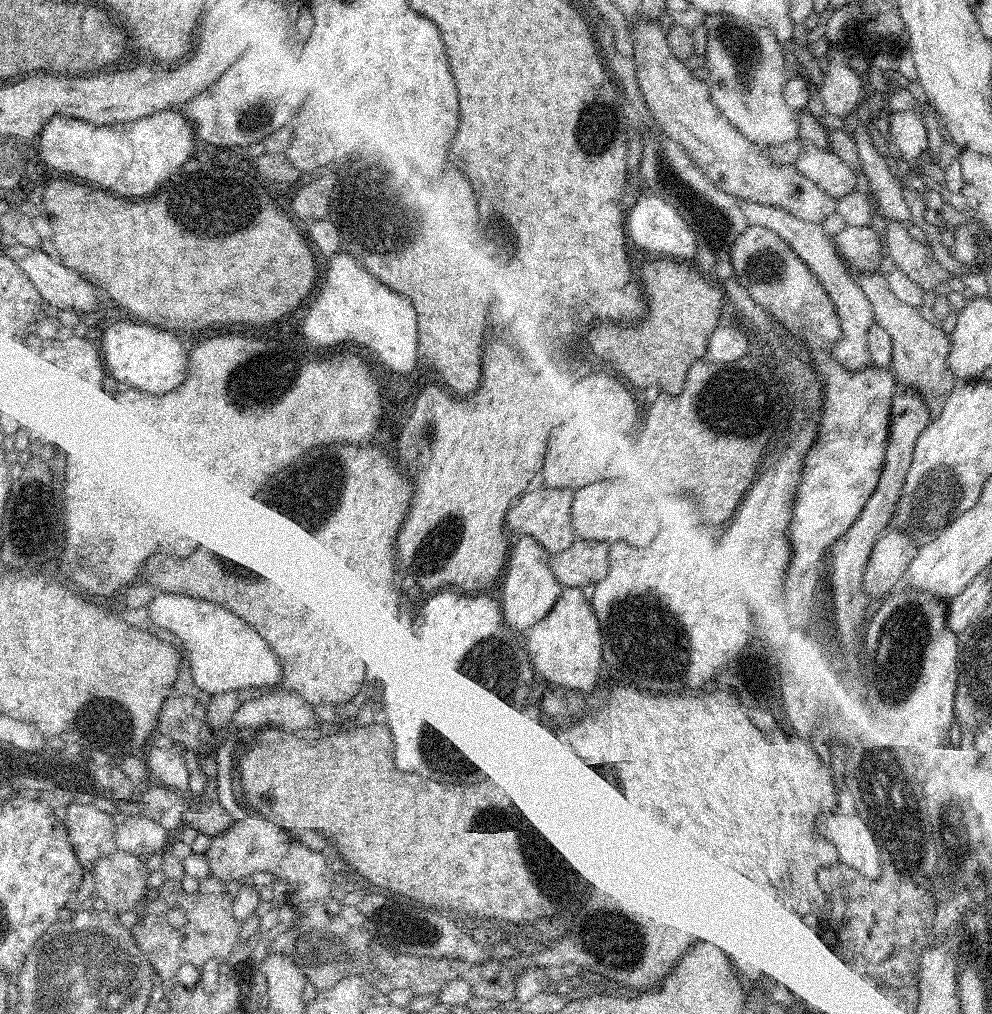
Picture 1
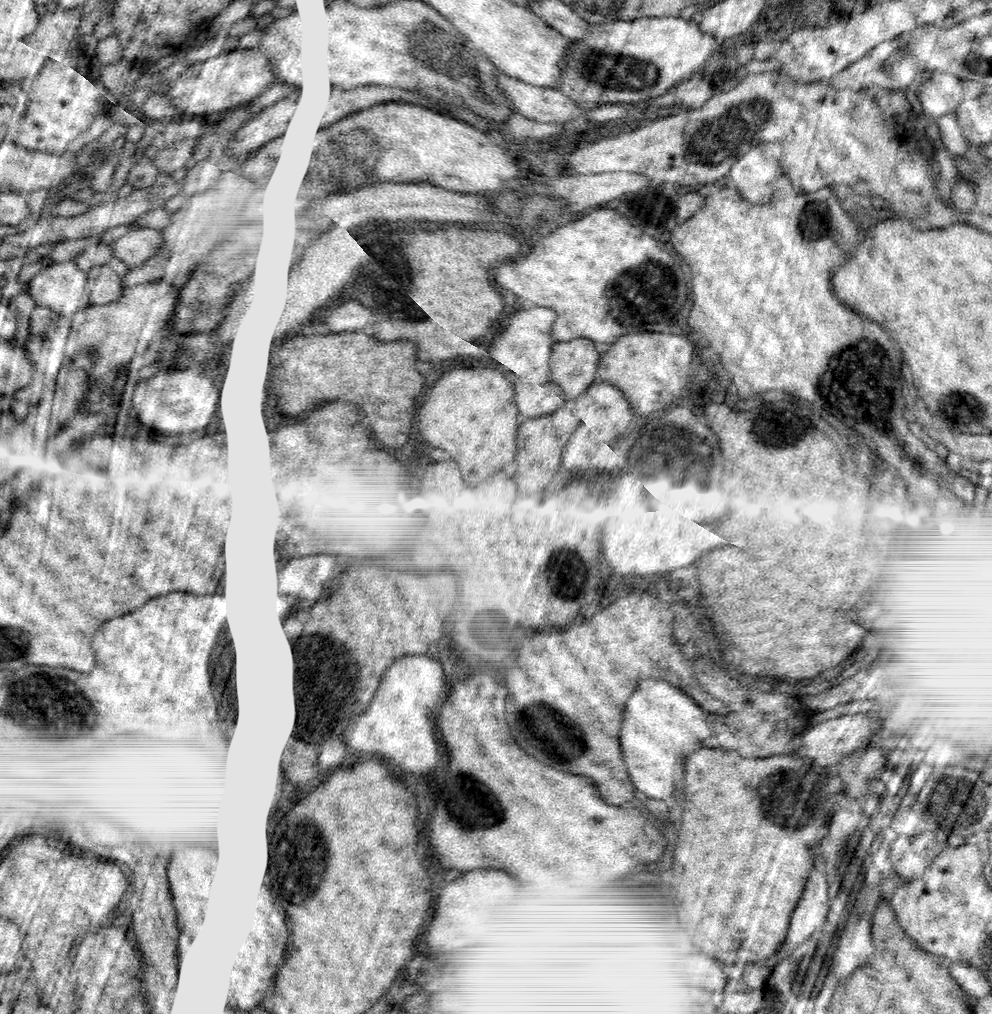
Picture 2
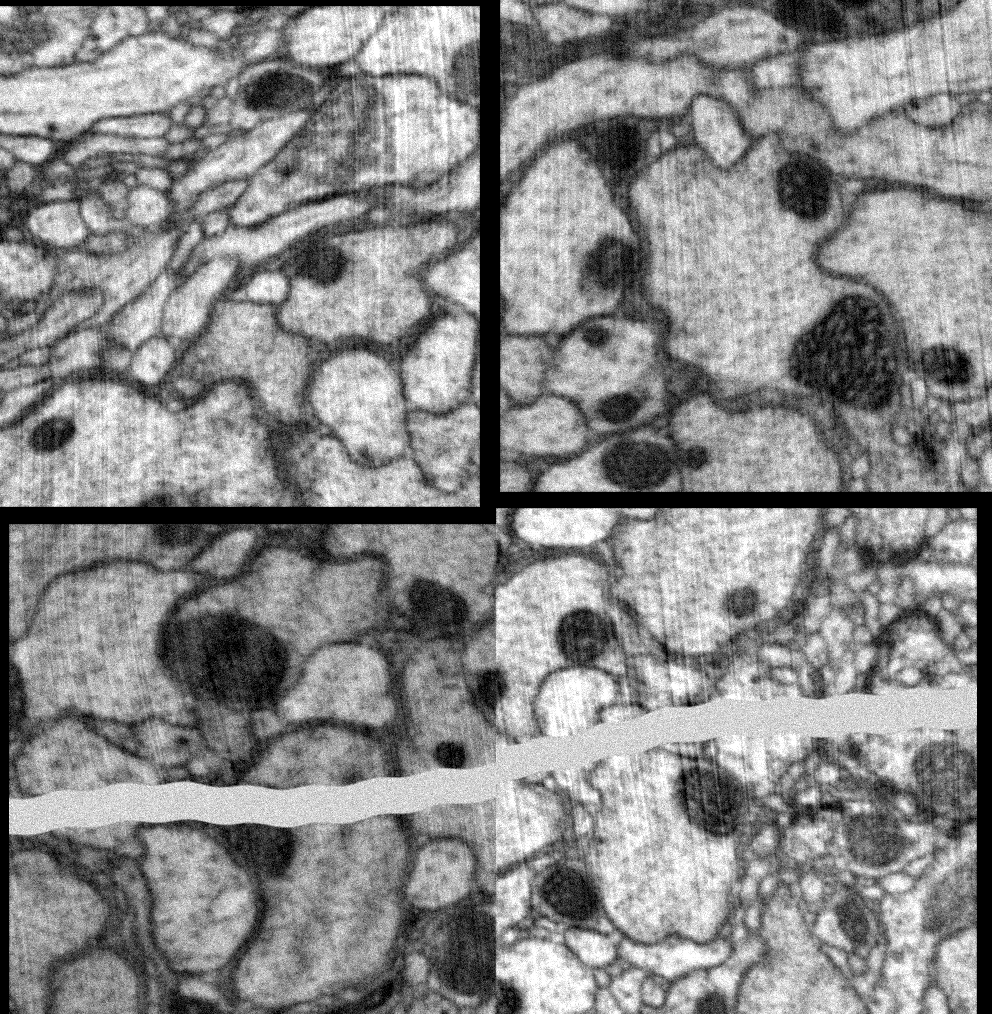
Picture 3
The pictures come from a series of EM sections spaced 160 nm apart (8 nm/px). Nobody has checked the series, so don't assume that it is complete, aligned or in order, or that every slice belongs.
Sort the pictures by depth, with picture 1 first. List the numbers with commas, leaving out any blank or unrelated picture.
1, 2, 3

